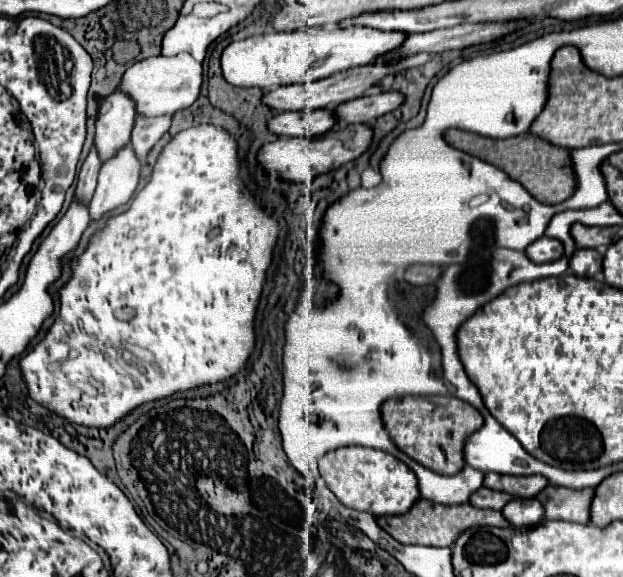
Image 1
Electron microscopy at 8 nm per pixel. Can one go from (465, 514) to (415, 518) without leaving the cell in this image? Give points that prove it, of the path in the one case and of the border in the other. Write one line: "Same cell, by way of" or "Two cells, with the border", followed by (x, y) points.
Same cell, by way of (440, 516)

